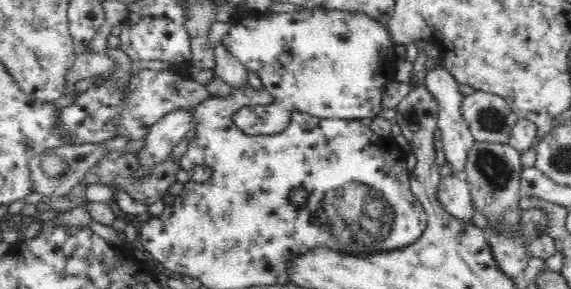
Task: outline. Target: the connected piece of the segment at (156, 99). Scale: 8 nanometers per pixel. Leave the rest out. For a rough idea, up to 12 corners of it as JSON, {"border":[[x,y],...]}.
{"border":[[182,68],[136,70],[117,133],[144,138],[178,108],[210,94]]}

